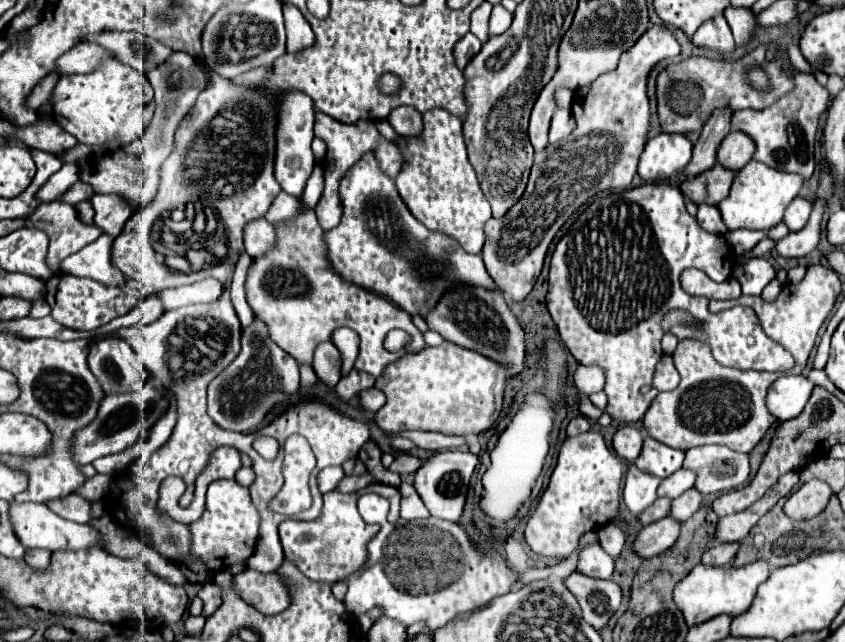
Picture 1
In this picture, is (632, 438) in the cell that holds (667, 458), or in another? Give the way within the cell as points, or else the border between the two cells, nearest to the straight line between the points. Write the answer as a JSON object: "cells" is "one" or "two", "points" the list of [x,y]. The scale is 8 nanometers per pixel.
{"cells":"two","points":[[634,463],[637,460],[637,457],[640,457],[641,451],[644,449],[645,435]]}

